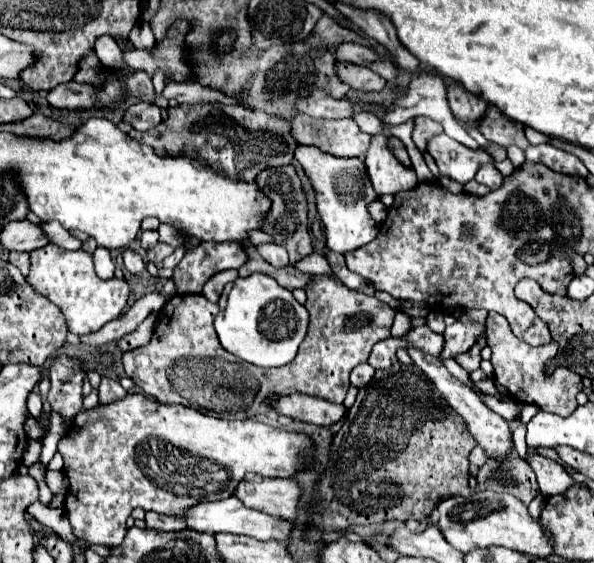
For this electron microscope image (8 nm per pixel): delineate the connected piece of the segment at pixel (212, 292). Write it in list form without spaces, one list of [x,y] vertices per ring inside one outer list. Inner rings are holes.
[[[223,270],[221,274],[215,274],[213,278],[209,278],[207,280],[207,284],[203,286],[203,296],[209,300],[209,302],[219,302],[219,296],[221,296],[221,292],[223,292],[223,286],[227,284],[227,282],[231,282],[231,280],[237,280],[239,278],[239,274],[237,274],[237,270]]]

